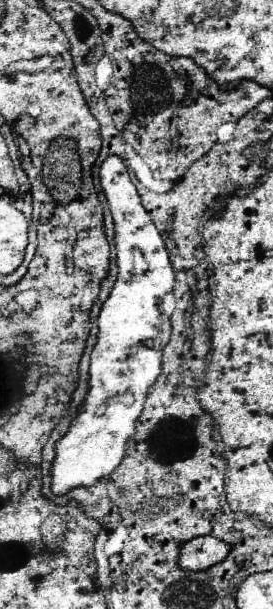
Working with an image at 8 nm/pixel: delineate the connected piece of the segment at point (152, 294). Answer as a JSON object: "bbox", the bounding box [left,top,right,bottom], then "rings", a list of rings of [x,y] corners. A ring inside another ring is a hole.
{"bbox":[51,157,175,495],"rings":[[[107,157],[99,177],[115,221],[119,275],[97,317],[99,337],[91,353],[89,393],[67,433],[55,443],[55,459],[51,463],[53,495],[65,495],[77,487],[91,487],[117,469],[129,437],[135,435],[135,421],[143,411],[147,389],[161,373],[163,347],[171,335],[171,321],[159,309],[161,297],[175,285],[165,243],[141,205],[141,197],[121,157]],[[147,341],[151,341],[151,347],[145,345]],[[127,391],[133,393],[135,403],[127,403]]]}

